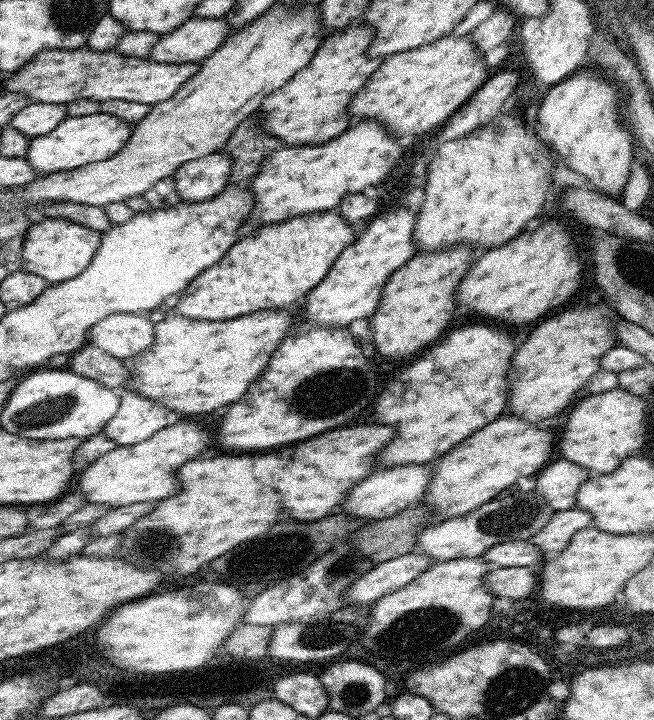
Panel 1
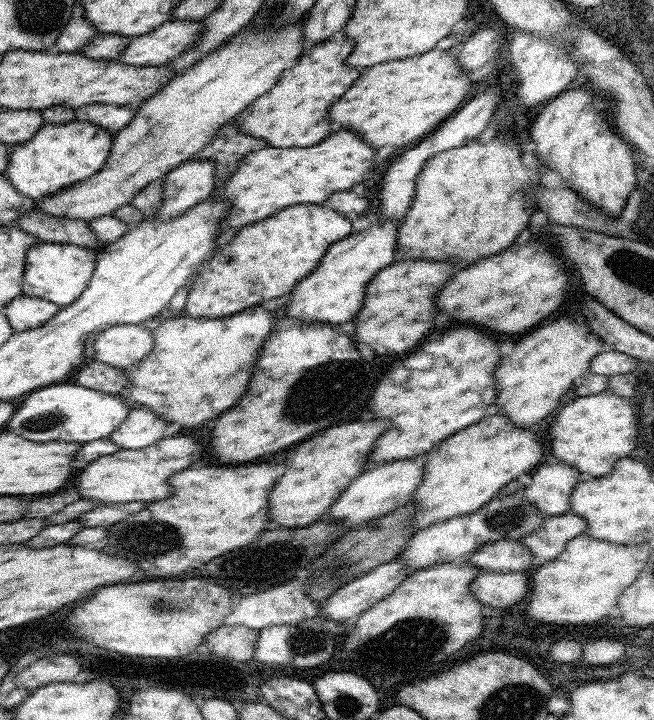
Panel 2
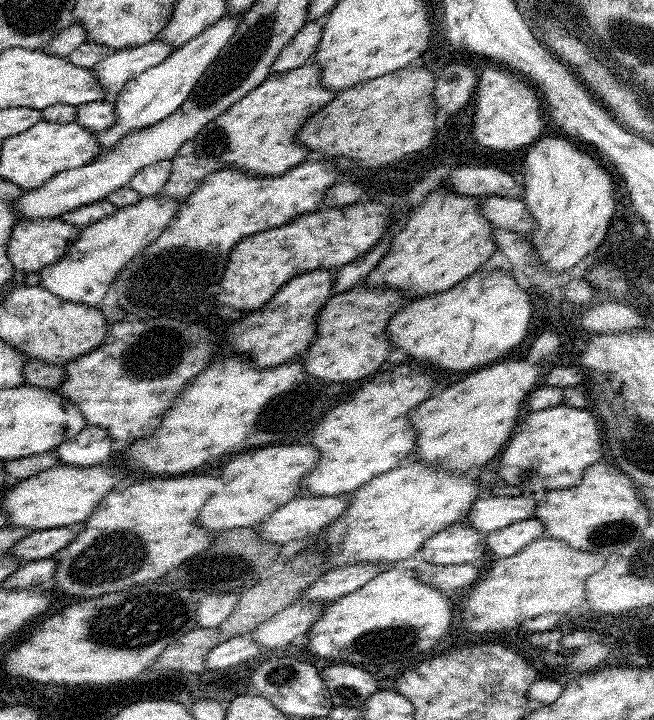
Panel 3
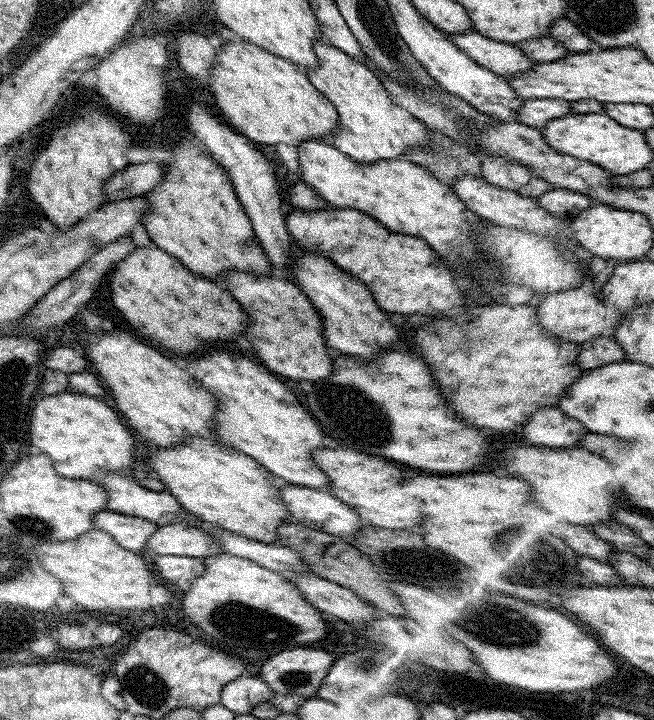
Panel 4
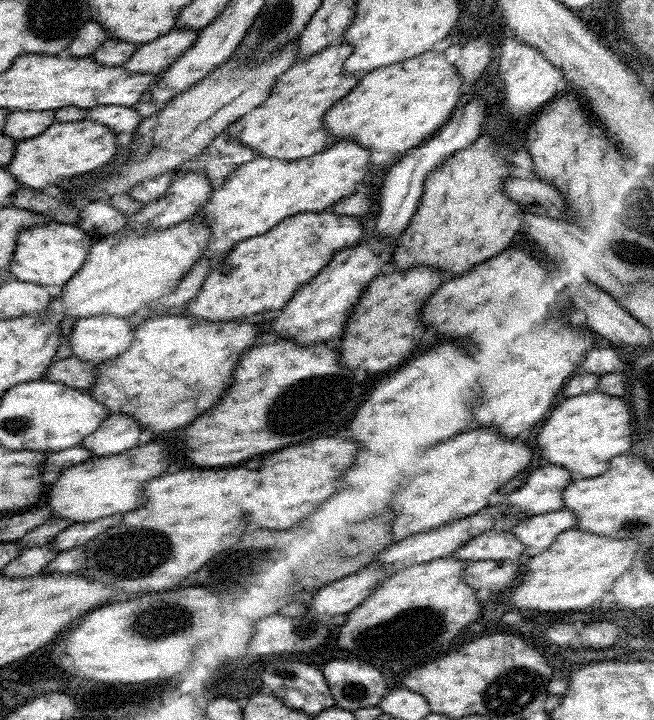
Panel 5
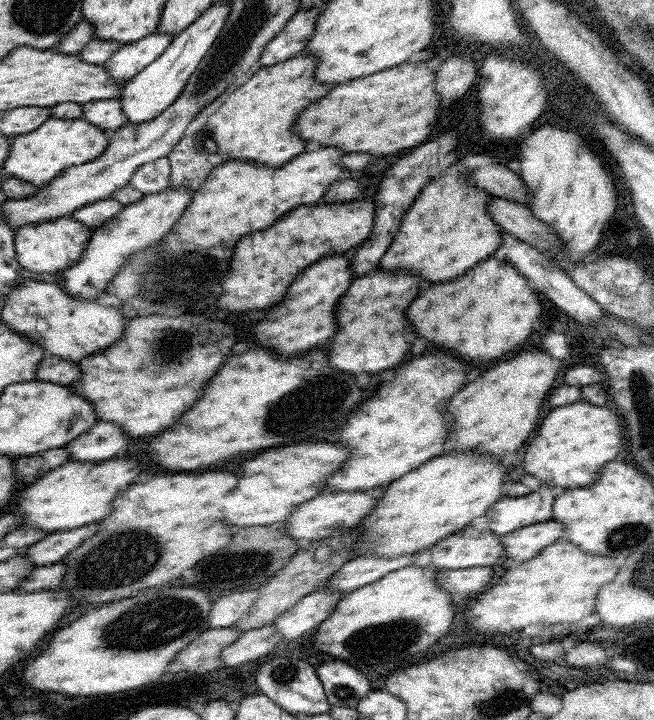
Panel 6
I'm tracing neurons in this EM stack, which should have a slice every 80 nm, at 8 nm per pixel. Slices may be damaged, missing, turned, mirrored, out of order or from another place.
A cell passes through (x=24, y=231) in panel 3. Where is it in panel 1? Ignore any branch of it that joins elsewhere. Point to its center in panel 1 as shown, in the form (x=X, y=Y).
(x=60, y=251)

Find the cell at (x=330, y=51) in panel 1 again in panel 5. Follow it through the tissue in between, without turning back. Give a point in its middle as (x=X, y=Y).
(x=288, y=126)

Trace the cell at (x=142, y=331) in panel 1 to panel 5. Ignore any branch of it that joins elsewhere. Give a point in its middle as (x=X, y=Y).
(x=98, y=338)

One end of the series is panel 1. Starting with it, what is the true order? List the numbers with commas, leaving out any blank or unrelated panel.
1, 2, 5, 4, 6, 3

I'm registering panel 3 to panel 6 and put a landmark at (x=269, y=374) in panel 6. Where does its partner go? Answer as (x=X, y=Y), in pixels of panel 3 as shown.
(x=260, y=375)

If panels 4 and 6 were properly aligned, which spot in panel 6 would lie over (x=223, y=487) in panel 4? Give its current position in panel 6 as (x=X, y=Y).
(x=454, y=492)

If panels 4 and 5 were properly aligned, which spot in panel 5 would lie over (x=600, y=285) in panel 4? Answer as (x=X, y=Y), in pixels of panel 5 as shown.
(x=61, y=308)

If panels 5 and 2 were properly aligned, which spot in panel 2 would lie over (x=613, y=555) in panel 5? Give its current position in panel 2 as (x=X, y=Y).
(x=611, y=567)

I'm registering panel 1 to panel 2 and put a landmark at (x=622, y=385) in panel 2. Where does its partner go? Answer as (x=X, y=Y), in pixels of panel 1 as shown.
(x=621, y=385)

